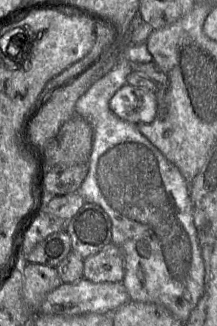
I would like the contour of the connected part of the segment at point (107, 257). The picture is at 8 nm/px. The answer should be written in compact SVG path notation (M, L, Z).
M112 242L84 260L83 277L91 282L122 282L124 274L122 251Z

